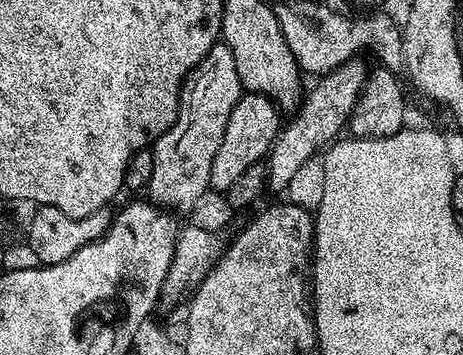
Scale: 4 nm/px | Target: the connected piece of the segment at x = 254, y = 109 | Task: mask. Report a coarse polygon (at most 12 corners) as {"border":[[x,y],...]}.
{"border":[[241,94],[210,165],[210,188],[261,162],[282,130],[268,95]]}

